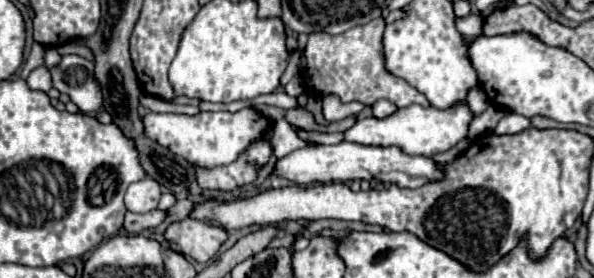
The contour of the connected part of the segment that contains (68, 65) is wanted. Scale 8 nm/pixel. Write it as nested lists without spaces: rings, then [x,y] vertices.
[[[63,56],[59,66],[51,68],[53,86],[69,94],[69,98],[79,106],[81,112],[91,114],[101,110],[101,86],[93,78],[93,62],[81,56]]]

